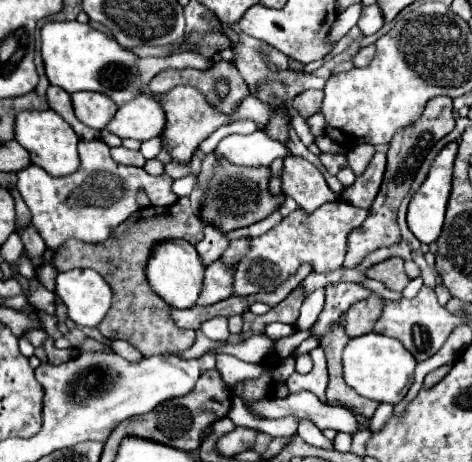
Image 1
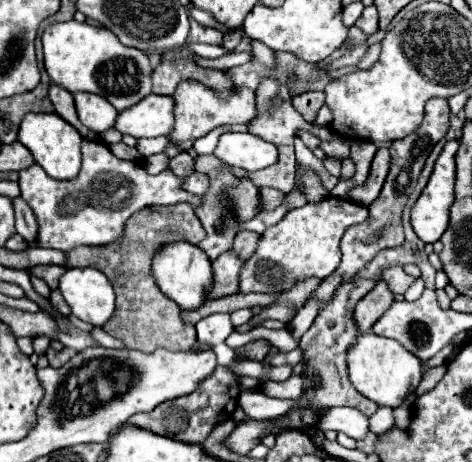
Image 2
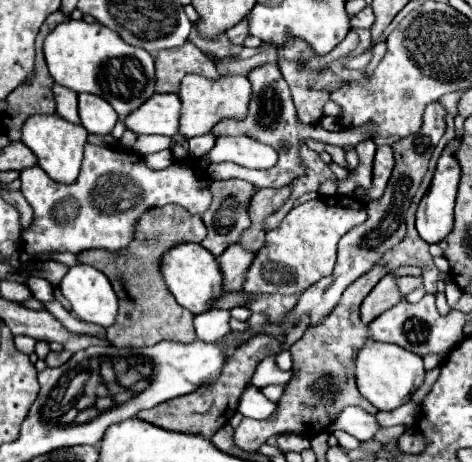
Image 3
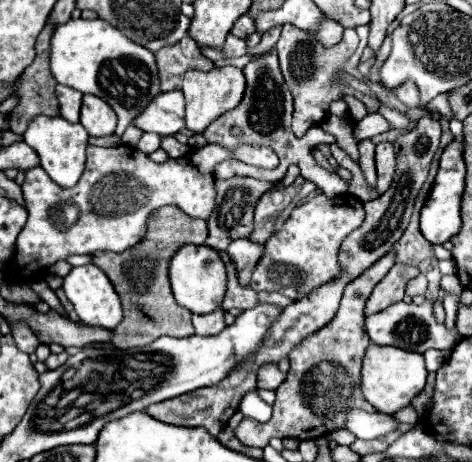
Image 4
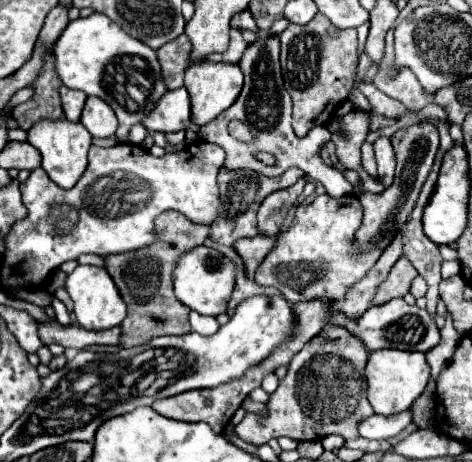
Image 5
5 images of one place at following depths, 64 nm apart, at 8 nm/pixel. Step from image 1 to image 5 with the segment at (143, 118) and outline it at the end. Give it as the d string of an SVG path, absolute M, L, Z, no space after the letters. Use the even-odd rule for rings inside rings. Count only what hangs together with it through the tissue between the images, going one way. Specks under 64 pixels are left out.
M184 88L168 90L154 106L154 110L142 120L148 132L178 132L190 126L190 100Z

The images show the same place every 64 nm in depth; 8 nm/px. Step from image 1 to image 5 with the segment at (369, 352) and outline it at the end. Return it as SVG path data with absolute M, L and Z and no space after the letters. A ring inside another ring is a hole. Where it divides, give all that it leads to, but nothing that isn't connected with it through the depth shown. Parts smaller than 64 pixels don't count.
M384 348L384 350L372 350L368 354L364 376L366 376L366 398L372 404L374 412L382 416L392 416L408 410L412 402L424 392L430 378L430 366L422 352Z

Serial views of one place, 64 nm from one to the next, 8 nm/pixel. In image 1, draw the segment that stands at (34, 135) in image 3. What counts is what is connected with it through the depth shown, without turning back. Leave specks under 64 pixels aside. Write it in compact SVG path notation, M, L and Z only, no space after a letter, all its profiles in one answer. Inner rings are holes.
M24 110L20 114L16 114L16 124L14 124L14 140L28 150L32 164L44 168L48 174L52 176L68 176L72 172L76 172L76 168L80 166L80 158L78 158L78 136L74 134L74 130L66 124L66 120L62 120L62 116L58 116L54 110Z

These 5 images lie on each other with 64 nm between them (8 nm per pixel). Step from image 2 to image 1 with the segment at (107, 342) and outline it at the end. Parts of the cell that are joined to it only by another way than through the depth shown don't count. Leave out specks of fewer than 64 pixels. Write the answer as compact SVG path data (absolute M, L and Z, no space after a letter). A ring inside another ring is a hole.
M111 340L113 351L131 362L139 361L143 355L125 340Z

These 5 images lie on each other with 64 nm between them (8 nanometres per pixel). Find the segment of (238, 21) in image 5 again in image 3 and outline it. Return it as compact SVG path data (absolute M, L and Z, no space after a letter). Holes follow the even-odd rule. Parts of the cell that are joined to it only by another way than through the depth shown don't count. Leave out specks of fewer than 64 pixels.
M246 20L240 22L240 24L236 24L236 26L234 26L232 30L228 30L226 34L228 34L228 40L230 40L232 44L242 46L244 40L246 40L246 36L248 36L248 24L246 24Z

